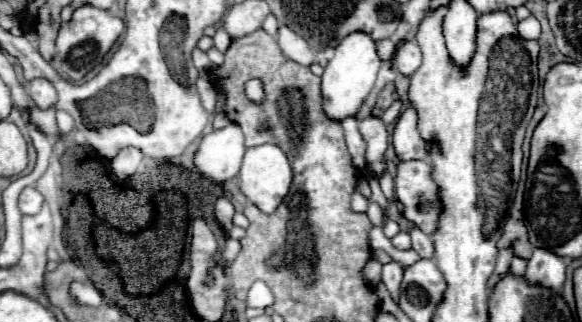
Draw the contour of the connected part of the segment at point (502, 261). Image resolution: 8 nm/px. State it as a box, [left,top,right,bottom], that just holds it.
[489,245,513,287]

